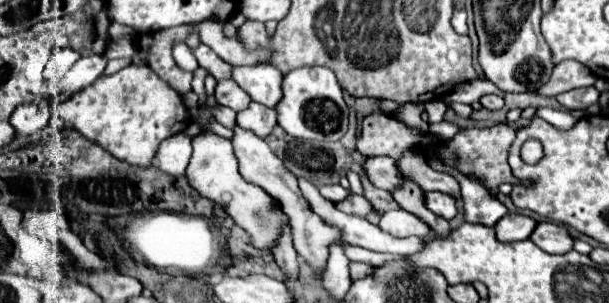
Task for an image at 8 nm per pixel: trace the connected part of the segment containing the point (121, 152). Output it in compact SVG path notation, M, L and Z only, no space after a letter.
M127 65L121 71L117 71L115 75L109 77L99 77L97 81L93 81L89 87L77 91L73 97L69 97L63 103L55 105L55 113L63 119L63 121L71 121L73 127L89 141L93 141L95 145L103 147L105 151L109 151L113 157L135 165L135 167L151 167L157 155L159 145L171 137L177 135L181 131L185 131L191 125L191 113L183 101L183 97L171 89L163 79L159 79L147 65Z

